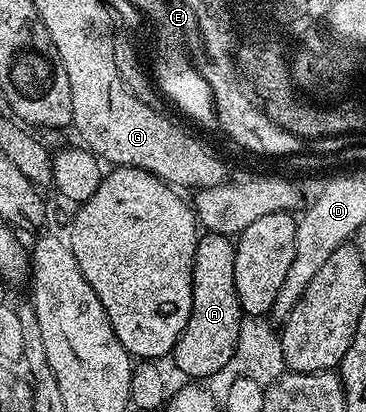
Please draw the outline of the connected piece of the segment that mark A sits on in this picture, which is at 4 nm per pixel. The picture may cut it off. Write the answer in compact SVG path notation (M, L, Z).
M203 233L196 244L196 256L194 257L194 275L192 276L192 312L188 316L188 324L184 328L184 332L180 336L180 340L174 345L172 351L172 359L178 365L178 370L182 374L187 374L190 380L209 380L216 372L220 372L220 368L224 368L224 364L228 364L228 360L232 360L232 356L238 347L238 337L240 336L240 328L243 320L242 305L236 296L236 276L234 275L234 242L225 234Z

